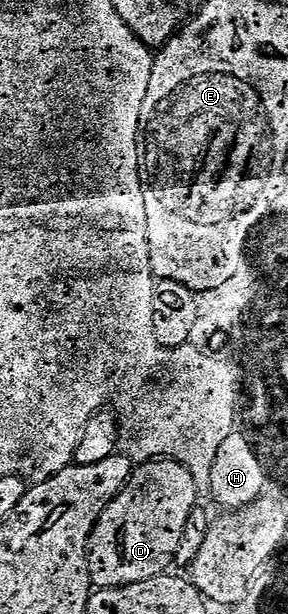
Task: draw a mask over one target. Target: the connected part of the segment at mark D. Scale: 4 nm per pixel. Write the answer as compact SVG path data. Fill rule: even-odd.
M165 457L155 460L155 463L146 463L143 467L135 466L128 486L104 509L90 534L90 582L95 588L123 587L139 583L163 574L174 562L174 555L180 548L180 539L184 537L185 525L189 523L189 515L194 507L199 506L200 485L182 463Z

